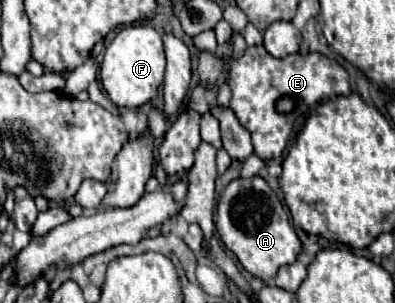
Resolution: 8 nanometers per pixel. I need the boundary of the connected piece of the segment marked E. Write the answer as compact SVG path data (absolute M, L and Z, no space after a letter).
M261 45L249 47L241 59L231 61L227 81L233 91L229 107L235 111L241 125L249 129L255 153L261 159L281 157L291 137L297 109L309 109L325 97L353 93L349 75L337 61L321 53L293 53L285 59L275 59L269 57Z

